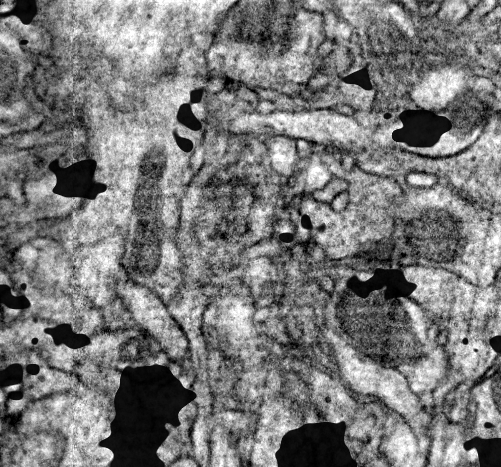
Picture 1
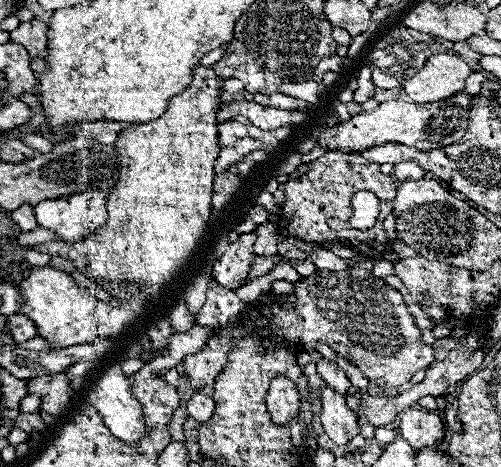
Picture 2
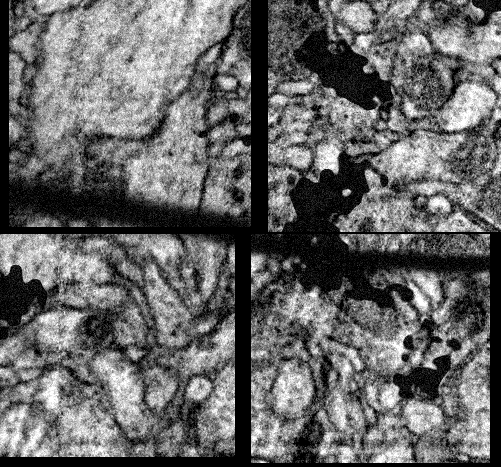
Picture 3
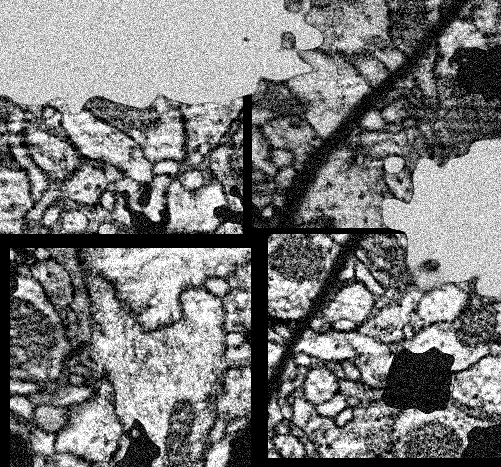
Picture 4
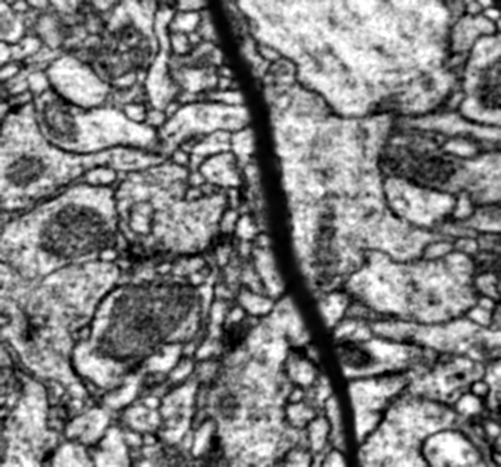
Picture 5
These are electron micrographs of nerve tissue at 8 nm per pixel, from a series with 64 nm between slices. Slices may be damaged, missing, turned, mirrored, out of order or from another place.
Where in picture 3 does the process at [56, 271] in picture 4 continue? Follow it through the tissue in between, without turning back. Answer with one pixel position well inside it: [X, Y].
[25, 44]

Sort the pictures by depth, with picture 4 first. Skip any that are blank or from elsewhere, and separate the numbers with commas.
4, 1, 5, 2, 3

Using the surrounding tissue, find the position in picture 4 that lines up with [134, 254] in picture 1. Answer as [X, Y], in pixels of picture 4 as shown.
[399, 22]

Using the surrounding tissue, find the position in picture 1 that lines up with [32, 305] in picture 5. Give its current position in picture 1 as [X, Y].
[481, 309]

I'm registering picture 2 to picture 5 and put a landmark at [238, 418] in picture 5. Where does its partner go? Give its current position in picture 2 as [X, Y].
[270, 411]

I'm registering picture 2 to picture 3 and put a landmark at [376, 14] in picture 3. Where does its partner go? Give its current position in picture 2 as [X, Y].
[373, 15]

